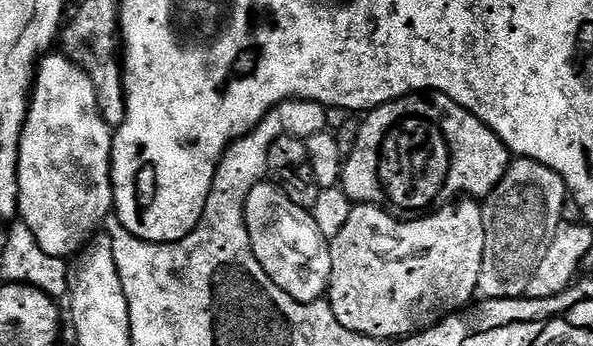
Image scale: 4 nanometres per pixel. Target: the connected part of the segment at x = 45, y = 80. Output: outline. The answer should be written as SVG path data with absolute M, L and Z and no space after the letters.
M62 54L51 55L44 55L39 62L35 73L35 82L31 89L31 103L27 105L27 121L23 127L21 142L19 143L19 216L29 226L29 230L33 232L37 242L40 243L41 250L45 254L70 258L104 227L107 217L112 215L115 202L115 195L111 189L111 142L113 130L100 116L97 94L93 90L91 80L83 73L82 68L78 68L73 61L68 60Z

